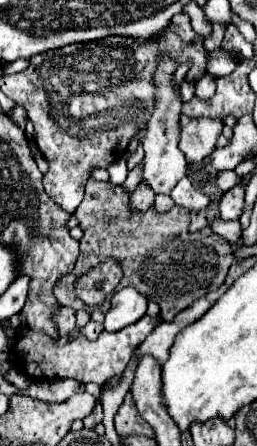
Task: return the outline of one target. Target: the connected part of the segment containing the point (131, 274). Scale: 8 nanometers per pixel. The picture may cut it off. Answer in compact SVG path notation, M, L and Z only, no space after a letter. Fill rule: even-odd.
M92 178L86 182L84 202L74 214L84 230L80 240L80 256L74 272L58 282L56 298L60 298L62 306L70 306L74 310L84 308L84 302L76 294L76 280L94 266L106 260L116 260L124 272L120 288L136 288L142 296L160 306L164 322L172 322L180 310L188 308L194 300L202 298L210 290L216 290L224 282L234 260L232 246L228 240L214 234L210 226L190 232L188 210L174 206L166 214L156 214L154 208L150 208L146 214L140 214L130 210L128 198L130 196L122 190L122 186L112 182L96 182Z

